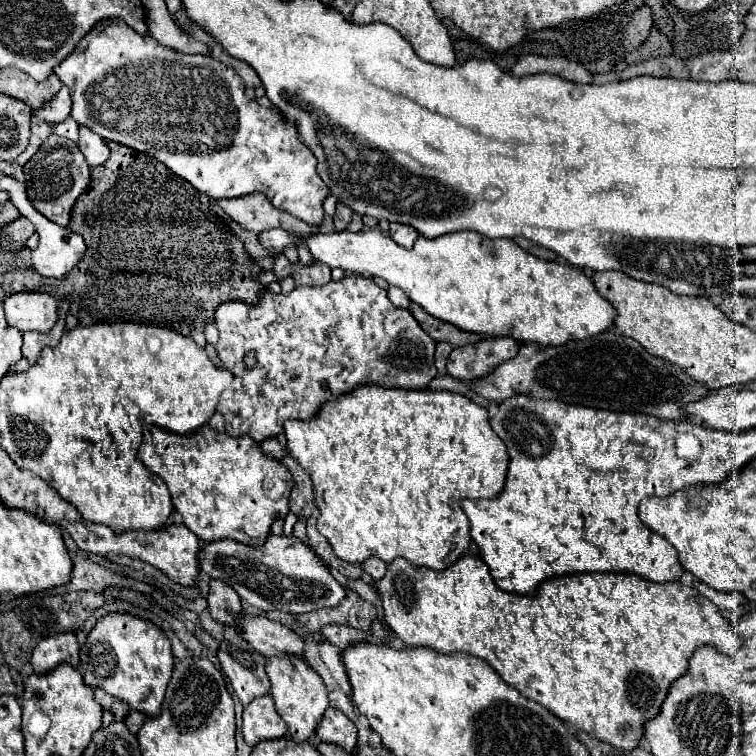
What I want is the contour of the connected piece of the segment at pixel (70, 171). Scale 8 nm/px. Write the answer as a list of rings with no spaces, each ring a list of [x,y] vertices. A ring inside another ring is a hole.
[[[51,133],[41,147],[37,149],[37,153],[25,163],[23,167],[25,173],[25,185],[27,185],[27,197],[31,201],[31,205],[43,213],[49,221],[67,227],[69,217],[71,217],[71,209],[77,201],[77,197],[85,191],[85,187],[91,181],[91,169],[83,157],[83,153],[79,151],[77,143],[59,137],[55,133]]]

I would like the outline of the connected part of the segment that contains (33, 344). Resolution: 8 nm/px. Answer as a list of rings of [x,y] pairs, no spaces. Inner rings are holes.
[[[63,299],[59,303],[59,321],[55,323],[55,329],[51,329],[51,333],[23,333],[23,355],[29,359],[29,363],[35,363],[41,349],[43,347],[55,347],[59,345],[59,339],[65,331],[65,319],[69,315],[69,309],[67,309],[67,301]]]

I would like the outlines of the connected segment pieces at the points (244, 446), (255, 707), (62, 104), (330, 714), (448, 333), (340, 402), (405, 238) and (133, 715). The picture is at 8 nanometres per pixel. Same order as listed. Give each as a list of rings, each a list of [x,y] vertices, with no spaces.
[[[157,425],[143,427],[139,461],[159,475],[183,523],[203,541],[235,539],[261,547],[277,517],[289,513],[291,473],[279,461],[265,457],[251,437],[231,437],[203,425],[195,433],[179,435]]]
[[[269,695],[257,697],[243,709],[243,739],[249,747],[255,747],[263,739],[277,739],[287,735],[287,725],[275,713],[273,699]]]
[[[63,85],[59,93],[53,97],[51,101],[51,109],[53,109],[53,117],[55,121],[65,121],[69,117],[69,109],[71,109],[71,99],[69,99],[69,89]]]
[[[329,707],[323,715],[323,719],[317,725],[315,737],[319,741],[327,741],[327,743],[335,743],[339,747],[343,747],[345,751],[353,751],[355,749],[355,741],[357,741],[357,729],[355,725],[339,711]]]
[[[411,303],[409,311],[413,313],[413,317],[417,319],[417,323],[423,327],[425,333],[429,333],[435,341],[447,341],[451,343],[453,347],[461,347],[461,345],[467,345],[467,343],[475,343],[475,341],[481,341],[485,339],[483,335],[477,335],[477,333],[467,333],[451,323],[445,323],[437,317],[431,317],[429,313],[425,313],[425,309],[421,305],[415,305]]]
[[[363,385],[357,387],[345,395],[339,395],[337,399],[327,401],[319,415],[315,415],[309,421],[291,419],[285,421],[285,437],[287,437],[287,451],[299,461],[299,465],[309,473],[315,489],[315,505],[319,509],[317,517],[317,529],[319,533],[331,543],[337,557],[349,563],[361,563],[369,557],[379,557],[381,561],[389,563],[397,557],[403,557],[411,561],[413,565],[431,567],[431,569],[447,569],[453,565],[469,547],[471,535],[469,535],[469,519],[465,513],[461,513],[459,501],[463,497],[497,497],[505,485],[505,473],[509,465],[509,455],[505,449],[505,443],[493,433],[489,427],[489,415],[487,409],[479,407],[471,399],[451,393],[451,391],[431,391],[431,389],[385,389],[379,385]]]
[[[391,223],[391,229],[389,229],[389,235],[391,239],[397,241],[397,245],[401,247],[413,247],[413,241],[419,237],[419,233],[409,227],[409,225],[403,225],[403,223]]]
[[[129,711],[125,717],[125,723],[127,723],[131,733],[137,733],[141,729],[143,721],[145,721],[145,713],[137,713],[137,711]]]

